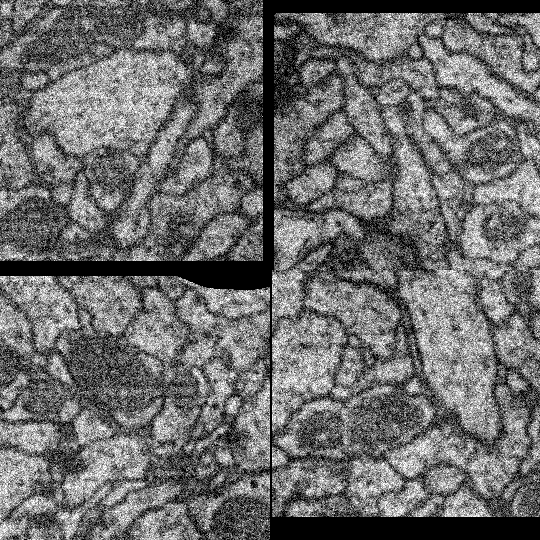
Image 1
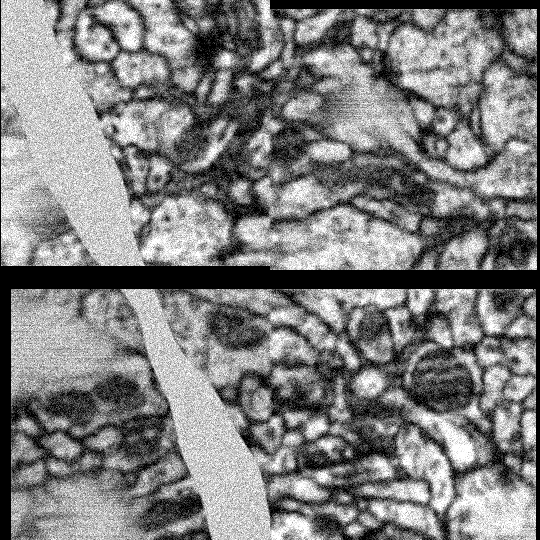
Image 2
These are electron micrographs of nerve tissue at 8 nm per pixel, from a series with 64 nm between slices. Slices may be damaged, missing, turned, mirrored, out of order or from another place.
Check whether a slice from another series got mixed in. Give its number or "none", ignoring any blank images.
none

